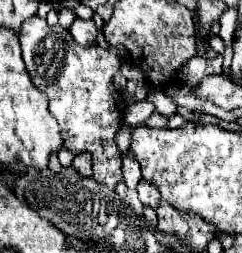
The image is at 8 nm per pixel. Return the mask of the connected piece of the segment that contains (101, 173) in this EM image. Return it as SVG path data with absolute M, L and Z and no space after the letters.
M39 16L23 22L19 40L27 72L33 84L47 94L49 112L61 126L65 148L73 154L91 154L93 178L115 190L115 186L123 182L121 152L115 144L115 134L125 112L125 102L113 86L113 76L121 68L119 54L113 48L79 46L71 38L69 30L61 28L59 24L49 26Z

